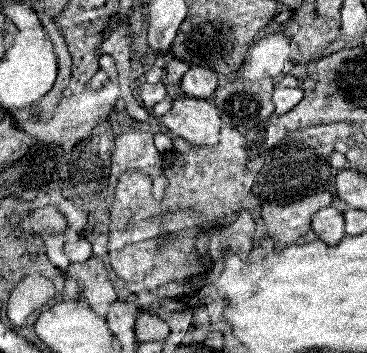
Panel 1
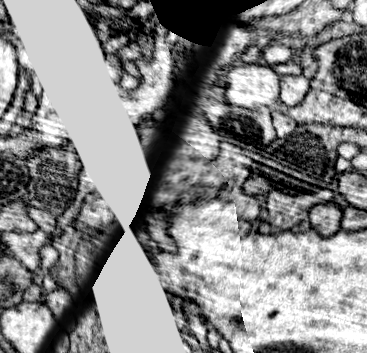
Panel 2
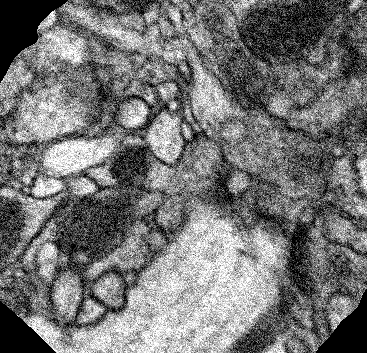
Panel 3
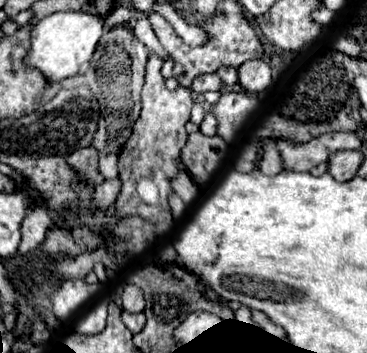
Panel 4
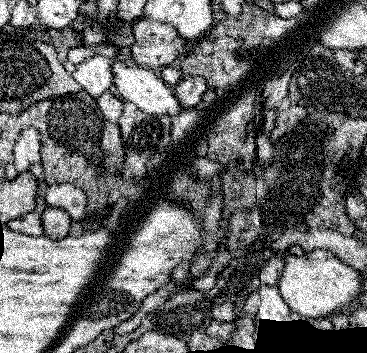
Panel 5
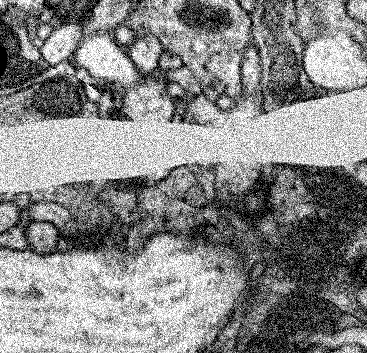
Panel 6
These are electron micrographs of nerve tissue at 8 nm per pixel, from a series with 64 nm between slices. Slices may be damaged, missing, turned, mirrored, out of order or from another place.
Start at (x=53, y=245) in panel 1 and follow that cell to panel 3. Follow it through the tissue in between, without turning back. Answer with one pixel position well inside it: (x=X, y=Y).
(x=332, y=108)

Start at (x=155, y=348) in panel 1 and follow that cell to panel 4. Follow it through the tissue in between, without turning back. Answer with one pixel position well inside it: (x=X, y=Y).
(x=134, y=323)

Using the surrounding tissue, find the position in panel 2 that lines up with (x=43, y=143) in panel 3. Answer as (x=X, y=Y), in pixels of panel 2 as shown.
(x=234, y=62)

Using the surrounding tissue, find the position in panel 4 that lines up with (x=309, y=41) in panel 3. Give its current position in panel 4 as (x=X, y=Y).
(x=50, y=158)

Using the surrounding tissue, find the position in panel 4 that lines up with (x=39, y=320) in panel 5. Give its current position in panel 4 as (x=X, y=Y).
(x=353, y=288)

